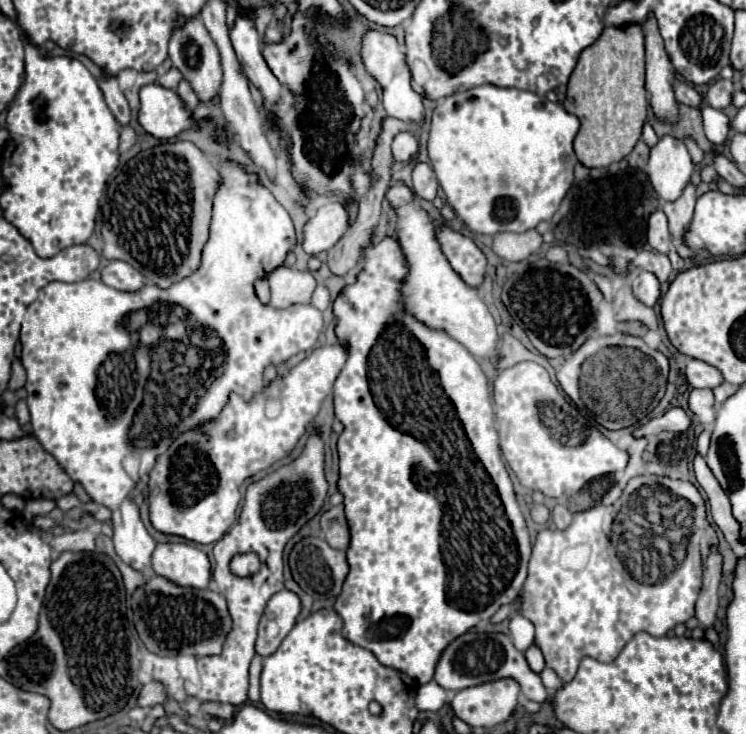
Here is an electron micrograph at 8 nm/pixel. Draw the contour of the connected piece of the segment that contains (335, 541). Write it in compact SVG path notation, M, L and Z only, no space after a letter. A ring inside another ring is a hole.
M332 506L330 510L322 512L320 516L320 528L326 536L326 542L332 548L346 550L348 546L348 526L344 518L344 508L342 506Z

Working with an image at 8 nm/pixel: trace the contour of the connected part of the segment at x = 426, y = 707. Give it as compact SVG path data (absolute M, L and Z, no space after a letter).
M434 680L418 688L416 706L420 712L438 712L446 702L448 702L448 692Z

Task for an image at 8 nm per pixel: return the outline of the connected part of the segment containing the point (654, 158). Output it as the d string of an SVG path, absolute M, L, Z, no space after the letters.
M664 136L650 150L646 174L660 200L664 202L678 200L684 188L690 184L692 172L694 164L682 140Z

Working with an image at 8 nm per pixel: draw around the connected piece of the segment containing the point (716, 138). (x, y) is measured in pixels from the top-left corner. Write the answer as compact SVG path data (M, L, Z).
M710 106L702 108L702 118L704 118L704 132L706 138L714 144L720 146L726 142L728 130L730 130L730 120L726 118L726 114L722 110L714 110Z

